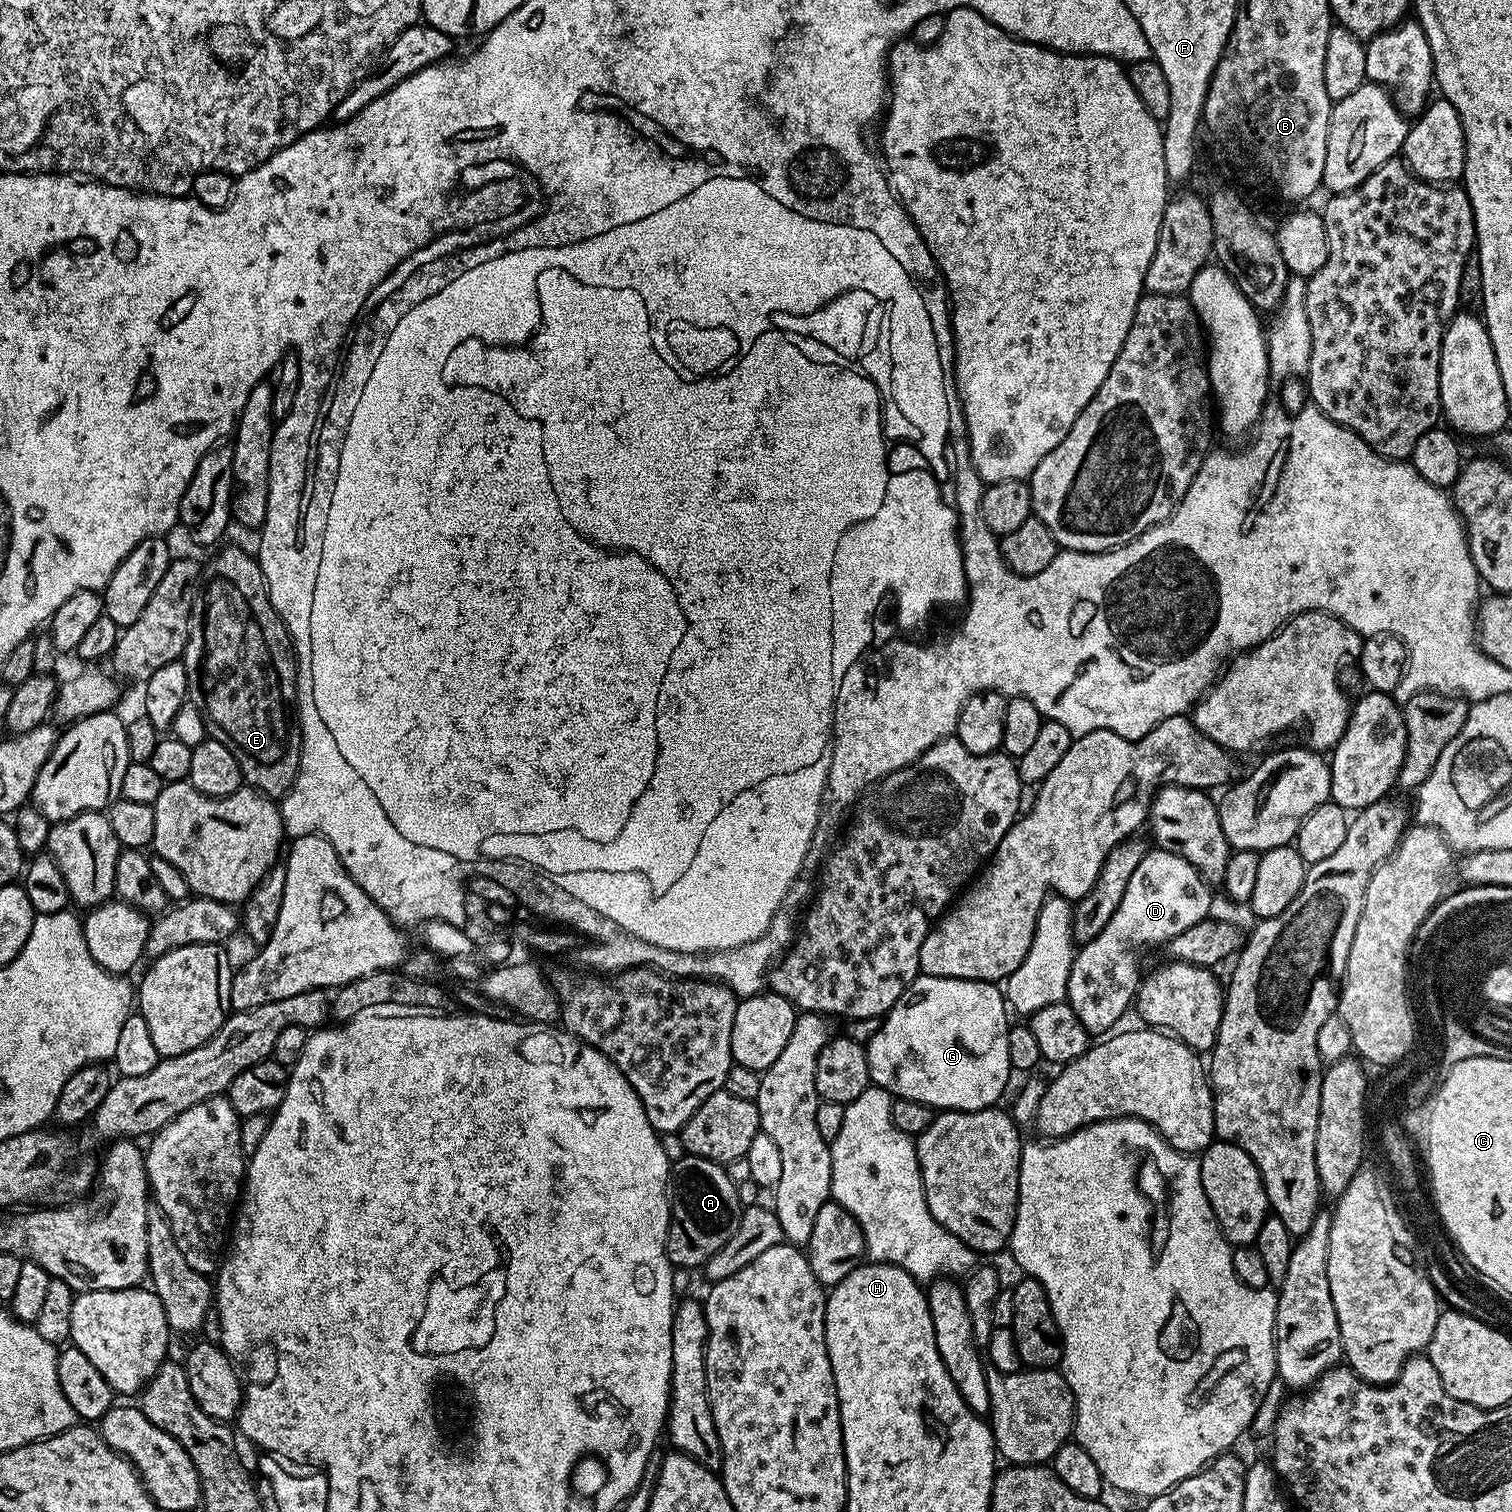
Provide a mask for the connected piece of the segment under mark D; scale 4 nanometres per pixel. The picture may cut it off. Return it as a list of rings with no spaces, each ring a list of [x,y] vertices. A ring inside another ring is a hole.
[[[1153,847],[1142,858],[1142,862],[1138,862],[1138,867],[1134,869],[1134,874],[1130,874],[1130,882],[1126,882],[1126,894],[1122,894],[1122,902],[1118,902],[1118,910],[1114,910],[1114,918],[1110,918],[1110,922],[1106,922],[1106,926],[1102,930],[1102,934],[1098,934],[1098,938],[1094,938],[1090,942],[1079,945],[1078,951],[1073,955],[1072,965],[1070,966],[1070,978],[1068,979],[1068,994],[1066,997],[1066,1003],[1072,1007],[1074,1014],[1078,1014],[1078,1022],[1082,1022],[1082,1026],[1086,1026],[1086,1030],[1090,1034],[1096,1034],[1096,1032],[1104,1032],[1100,1034],[1108,1034],[1117,1027],[1116,1023],[1124,1016],[1124,1011],[1133,1007],[1136,999],[1136,989],[1142,979],[1142,971],[1136,965],[1136,952],[1135,948],[1139,944],[1160,944],[1160,946],[1167,945],[1169,940],[1175,938],[1176,935],[1182,934],[1184,930],[1190,929],[1196,923],[1200,923],[1203,920],[1209,919],[1210,913],[1208,912],[1212,908],[1212,892],[1207,880],[1200,875],[1194,866],[1190,866],[1190,862],[1186,862],[1186,858],[1182,858],[1178,854],[1170,854],[1166,850]]]

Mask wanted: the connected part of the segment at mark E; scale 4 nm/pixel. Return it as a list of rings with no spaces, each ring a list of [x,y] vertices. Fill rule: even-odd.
[[[223,548],[203,565],[203,583],[199,585],[198,596],[204,600],[192,600],[189,638],[182,657],[188,679],[188,699],[202,710],[209,737],[222,742],[226,750],[238,758],[244,784],[265,797],[282,798],[291,790],[300,769],[296,653],[288,627],[268,597],[259,559],[240,548]]]

